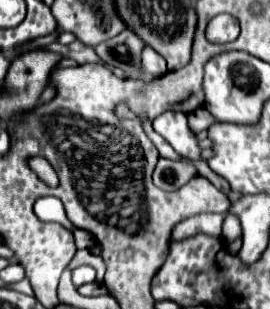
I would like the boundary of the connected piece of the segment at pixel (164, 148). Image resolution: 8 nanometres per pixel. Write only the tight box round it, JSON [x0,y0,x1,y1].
[142,120,181,160]

